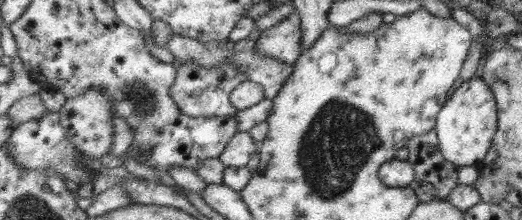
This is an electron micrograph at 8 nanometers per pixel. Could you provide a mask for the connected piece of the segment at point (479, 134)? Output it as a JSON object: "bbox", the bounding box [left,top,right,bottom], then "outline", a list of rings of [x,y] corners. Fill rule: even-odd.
{"bbox":[435,75,497,167],"outline":[[[479,75],[463,82],[441,109],[435,129],[439,147],[449,162],[461,167],[483,162],[497,132],[496,93],[490,84]]]}

